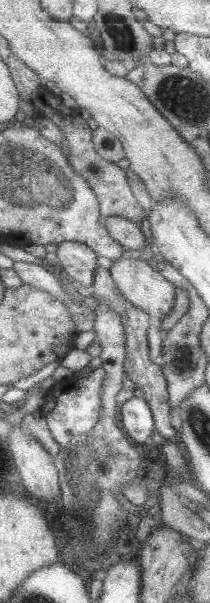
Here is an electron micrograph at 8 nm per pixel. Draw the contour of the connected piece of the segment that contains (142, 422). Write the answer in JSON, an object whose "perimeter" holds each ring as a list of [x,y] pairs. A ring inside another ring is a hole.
{"perimeter":[[[144,396],[132,397],[120,407],[123,427],[134,441],[150,442],[156,429],[155,416],[150,403]]]}

